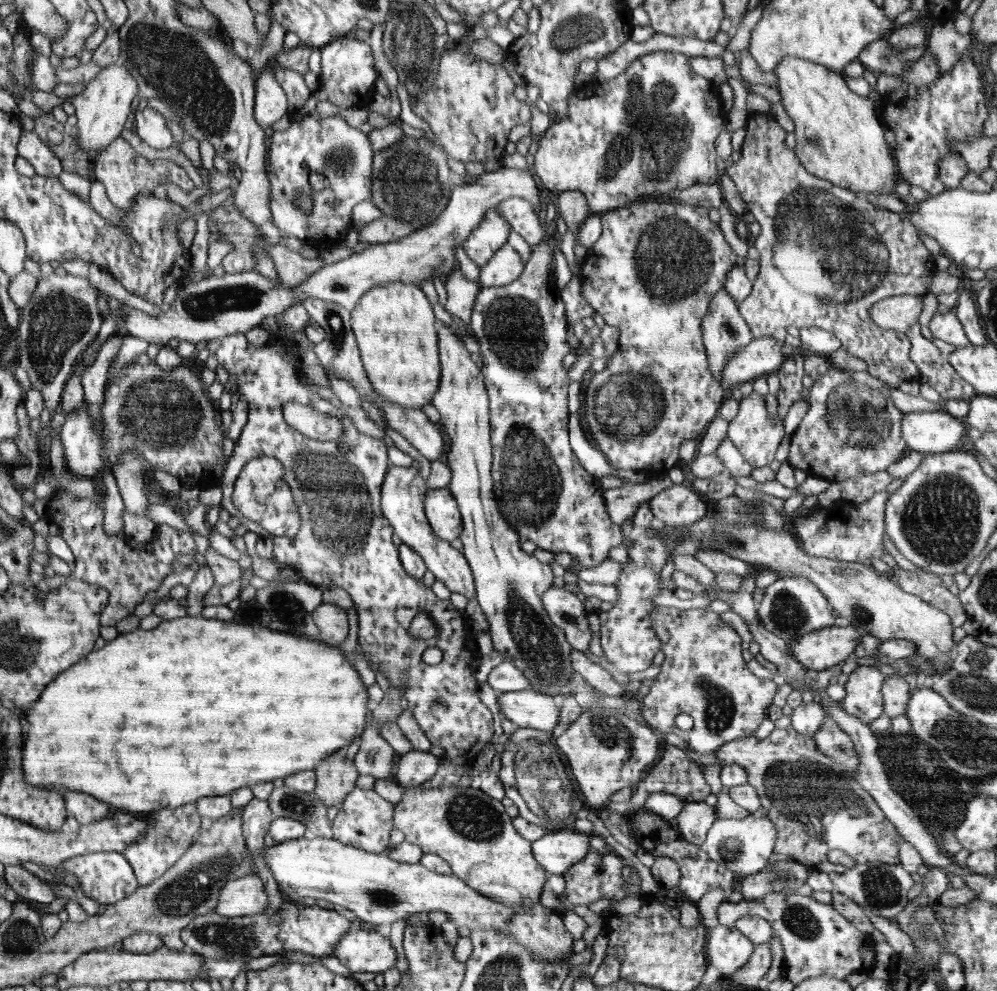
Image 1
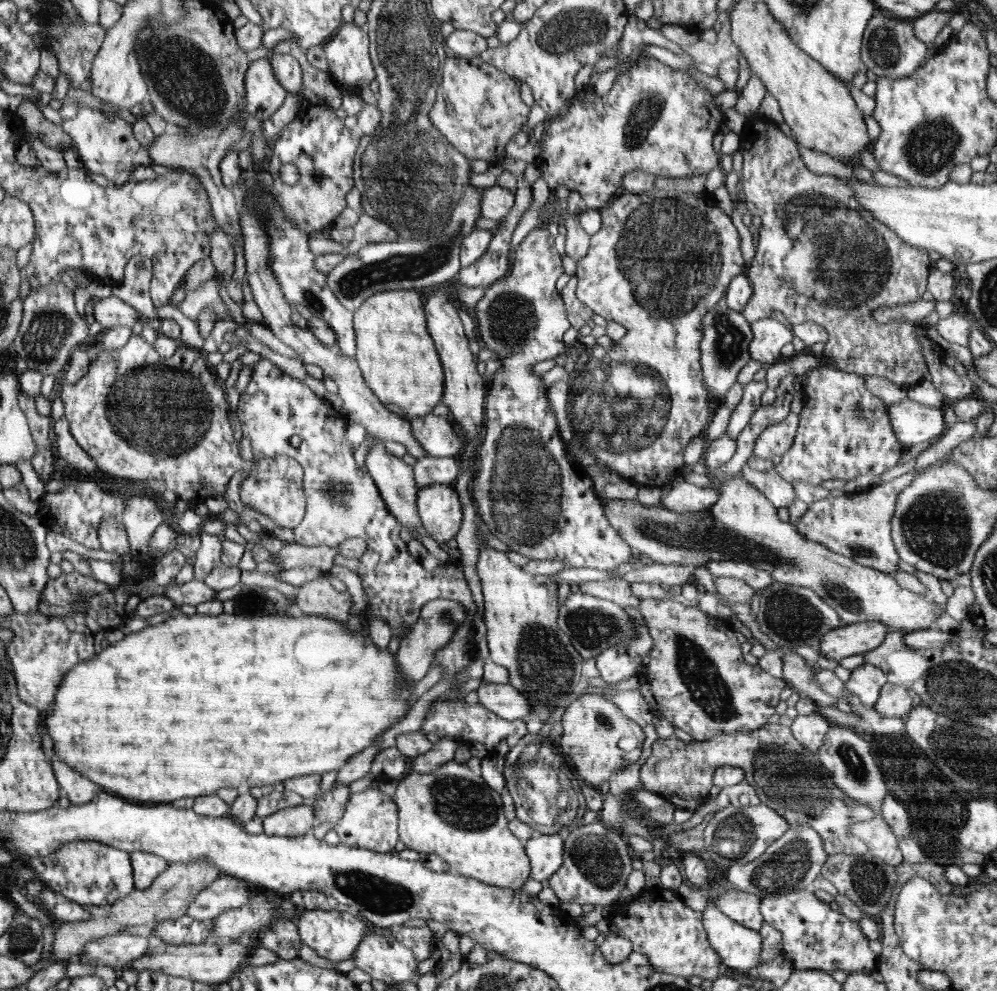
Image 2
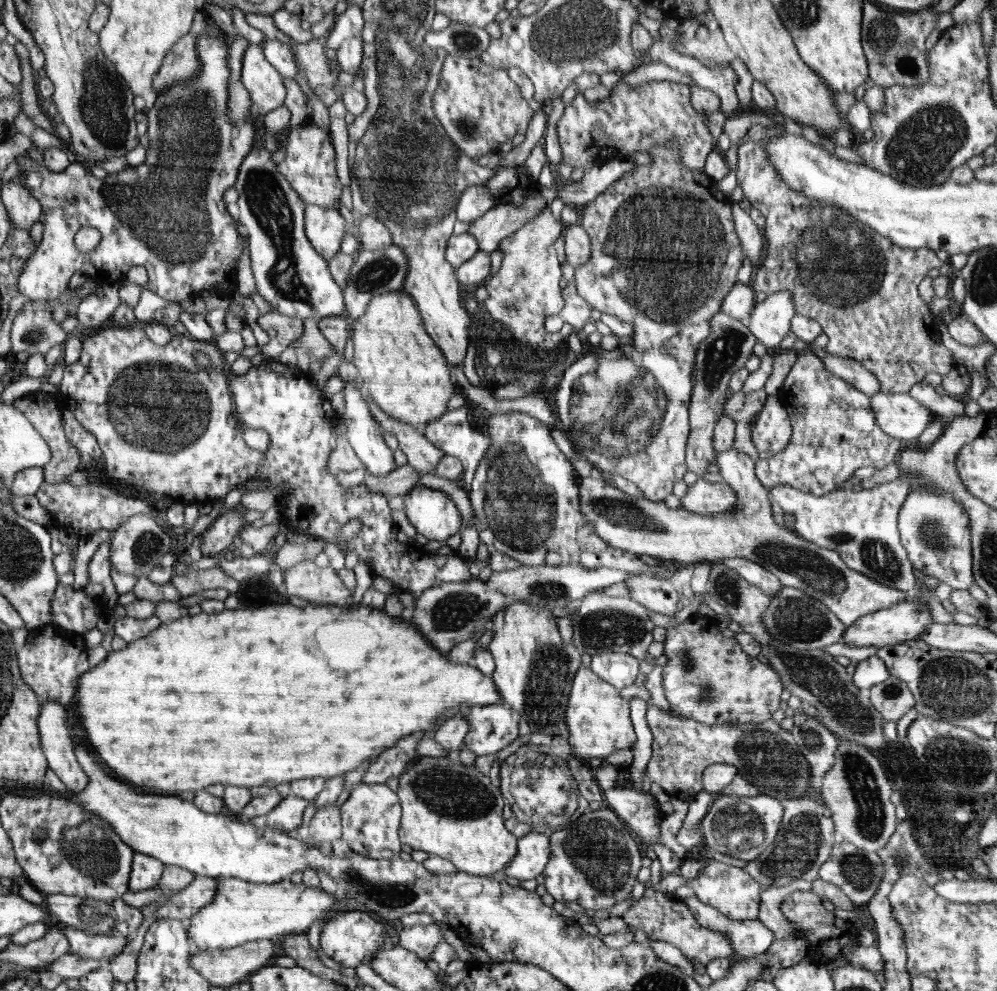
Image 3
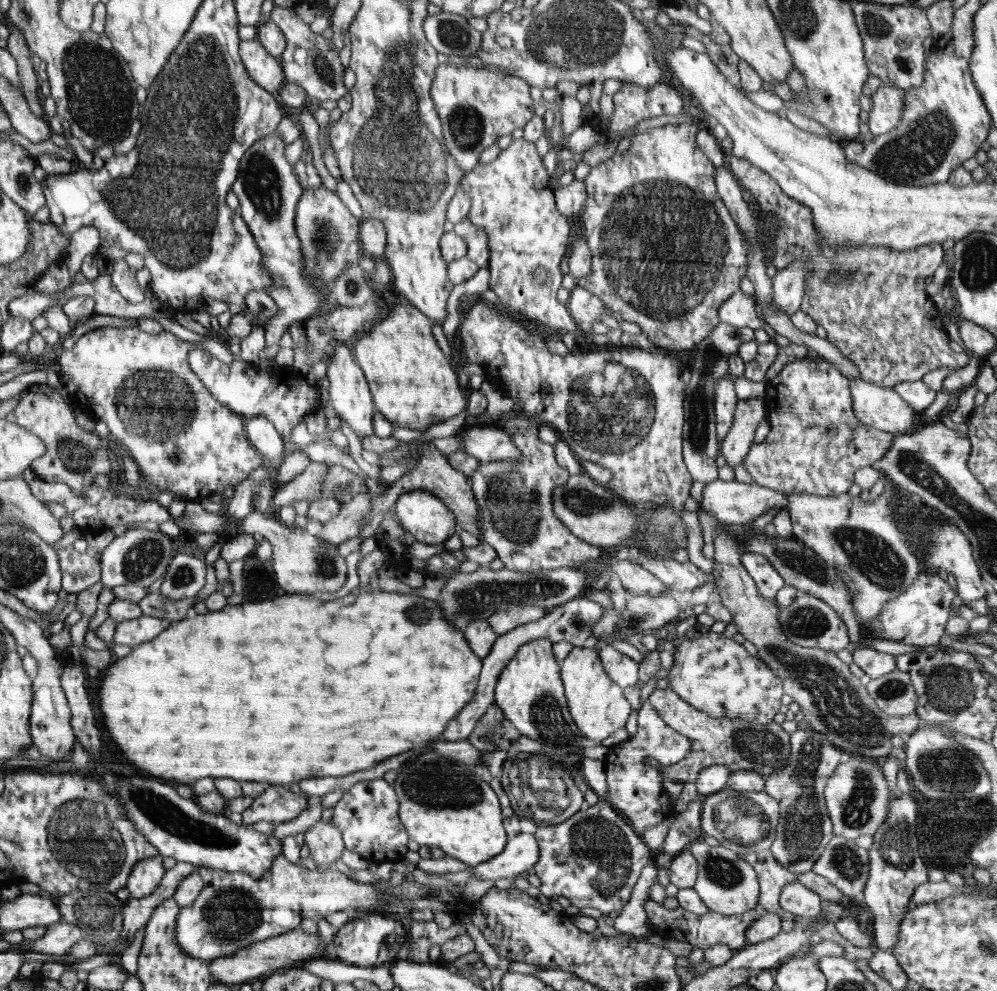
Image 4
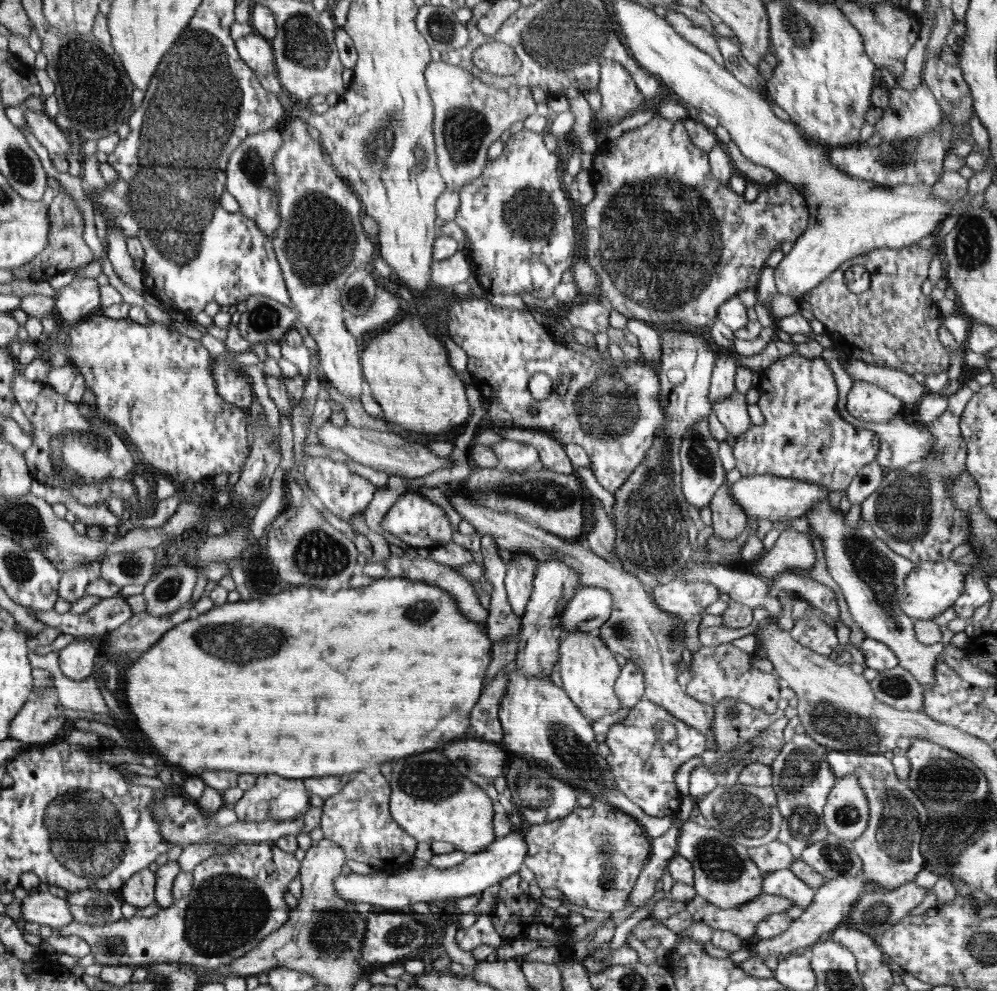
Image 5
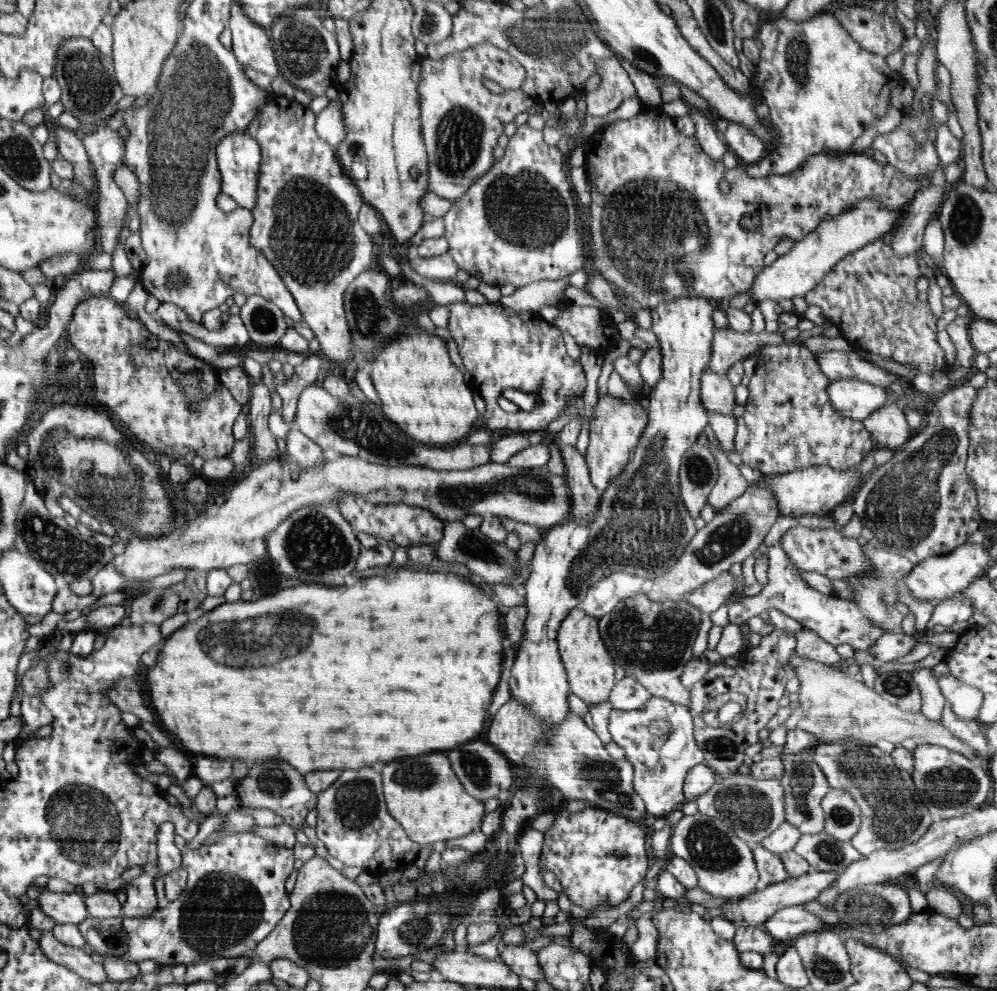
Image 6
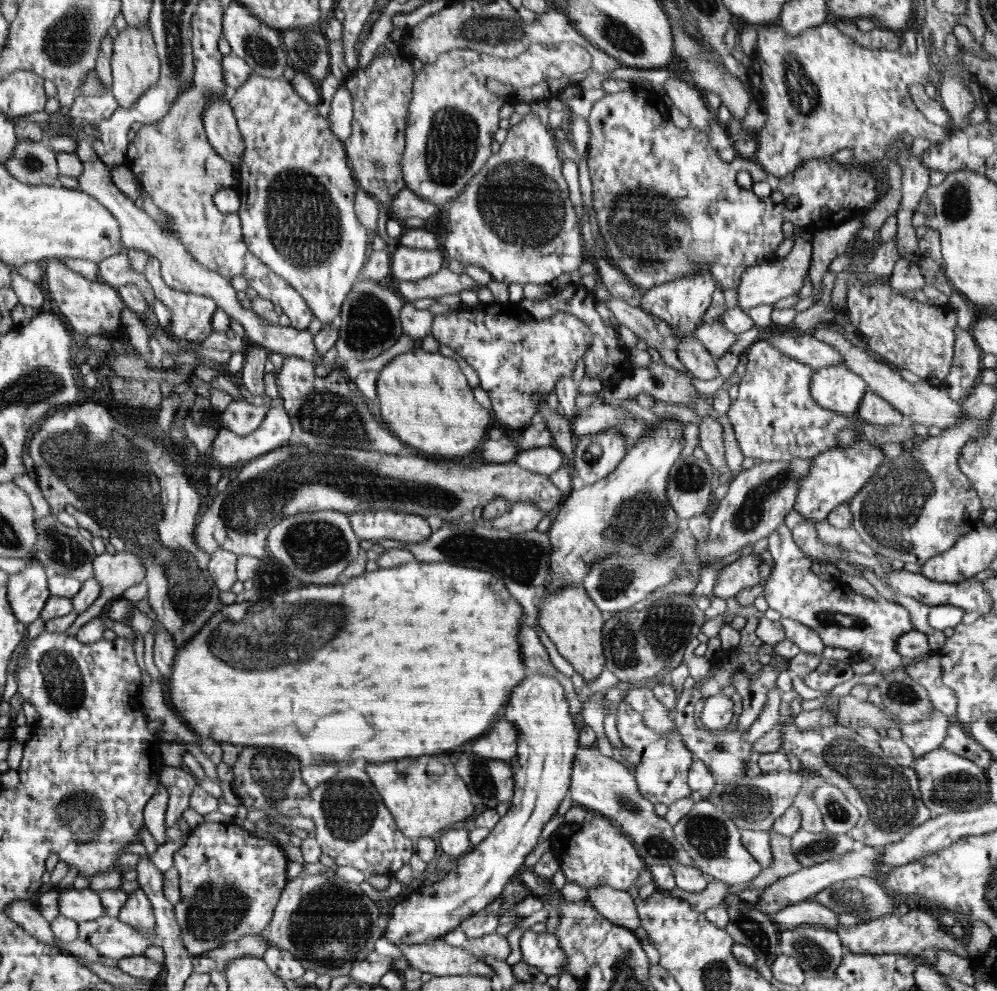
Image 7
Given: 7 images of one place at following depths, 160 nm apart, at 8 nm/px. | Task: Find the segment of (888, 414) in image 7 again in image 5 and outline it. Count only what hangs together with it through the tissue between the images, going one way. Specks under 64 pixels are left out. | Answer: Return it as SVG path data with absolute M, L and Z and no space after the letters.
M902 416L894 417L885 423L864 423L859 426L876 432L880 441L876 462L884 468L903 469L914 461L926 461L936 438L931 436L924 425L910 425Z

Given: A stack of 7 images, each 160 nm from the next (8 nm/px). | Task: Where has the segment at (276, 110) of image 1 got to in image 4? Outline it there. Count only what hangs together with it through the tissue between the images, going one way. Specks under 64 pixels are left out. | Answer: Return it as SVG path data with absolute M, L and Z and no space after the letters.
M242 40L241 61L249 76L274 96L285 85L285 73L276 58L258 40Z

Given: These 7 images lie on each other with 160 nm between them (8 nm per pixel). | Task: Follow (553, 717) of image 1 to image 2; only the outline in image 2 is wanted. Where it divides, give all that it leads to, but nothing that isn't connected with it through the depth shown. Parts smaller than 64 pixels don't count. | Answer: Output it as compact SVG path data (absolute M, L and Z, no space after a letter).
M480 680L478 700L480 705L502 720L523 721L526 714L531 713L531 706L521 691L516 690L508 683L489 683Z

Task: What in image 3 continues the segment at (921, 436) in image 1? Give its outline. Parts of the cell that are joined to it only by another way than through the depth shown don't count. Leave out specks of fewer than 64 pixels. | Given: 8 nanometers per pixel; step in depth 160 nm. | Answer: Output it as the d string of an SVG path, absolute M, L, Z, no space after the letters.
M877 392L869 397L876 424L896 439L916 440L924 428L935 418L935 414L918 402L909 392Z

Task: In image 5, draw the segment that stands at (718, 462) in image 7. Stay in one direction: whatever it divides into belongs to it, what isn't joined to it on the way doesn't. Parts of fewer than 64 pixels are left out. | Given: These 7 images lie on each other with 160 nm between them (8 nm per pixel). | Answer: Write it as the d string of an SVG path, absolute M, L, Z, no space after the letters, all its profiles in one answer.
M727 480L719 486L709 507L716 538L734 540L744 532L748 518L736 504L734 497L730 496L730 483Z

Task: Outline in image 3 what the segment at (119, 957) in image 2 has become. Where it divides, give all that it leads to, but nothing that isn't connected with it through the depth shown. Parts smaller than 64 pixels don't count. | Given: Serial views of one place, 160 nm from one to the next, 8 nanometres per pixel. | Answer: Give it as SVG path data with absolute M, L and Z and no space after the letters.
M63 926L64 935L70 943L69 952L89 959L110 959L120 954L128 944L127 937L108 934L88 936L84 931Z

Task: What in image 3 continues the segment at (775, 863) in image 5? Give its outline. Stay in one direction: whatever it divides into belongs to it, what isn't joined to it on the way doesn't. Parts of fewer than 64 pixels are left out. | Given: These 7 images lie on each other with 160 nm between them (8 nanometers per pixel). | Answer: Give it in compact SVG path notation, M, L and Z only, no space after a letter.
M794 879L791 883L785 885L768 885L760 893L759 917L760 922L763 922L774 933L774 941L786 938L794 928L790 921L784 916L780 905L794 891L810 891L812 882L804 879Z

